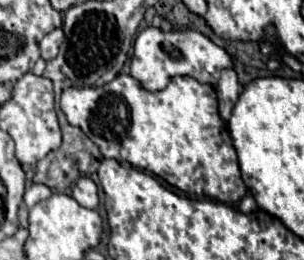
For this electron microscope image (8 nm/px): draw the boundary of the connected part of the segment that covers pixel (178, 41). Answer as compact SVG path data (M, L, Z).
M147 27L137 35L135 51L131 57L131 77L147 91L161 91L175 75L191 75L201 83L217 85L219 73L225 67L233 67L231 57L223 47L197 31L161 31Z

